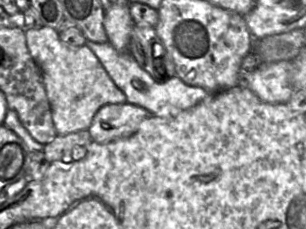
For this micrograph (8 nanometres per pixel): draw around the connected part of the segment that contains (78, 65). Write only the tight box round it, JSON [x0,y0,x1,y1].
[25,26,127,135]

